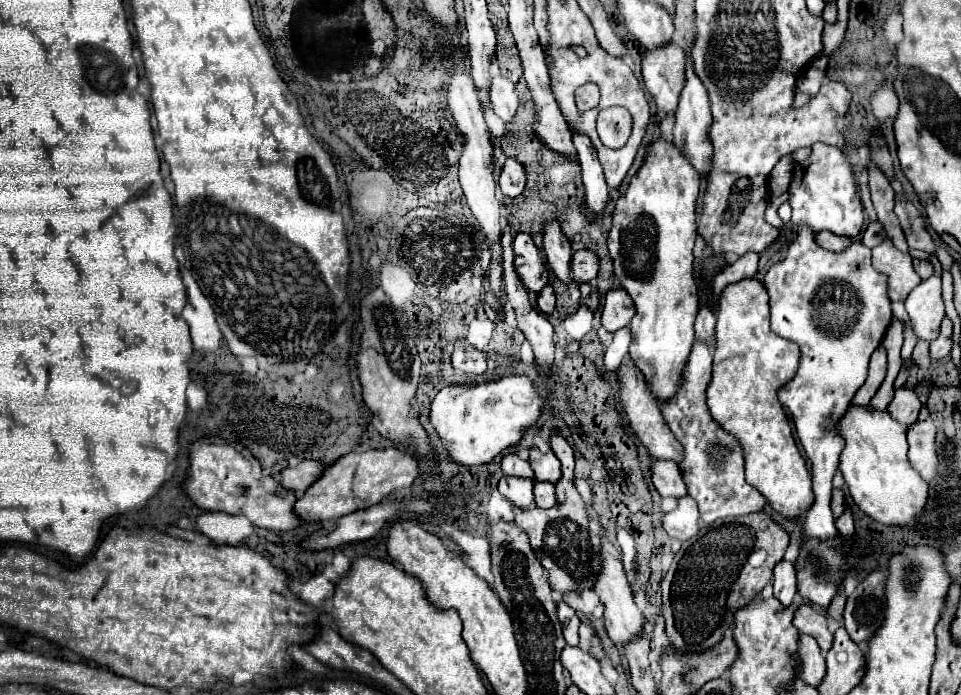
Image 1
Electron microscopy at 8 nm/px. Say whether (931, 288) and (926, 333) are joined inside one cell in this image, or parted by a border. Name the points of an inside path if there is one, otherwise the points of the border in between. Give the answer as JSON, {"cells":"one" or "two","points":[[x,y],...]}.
{"cells":"one","points":[[930,311]]}

